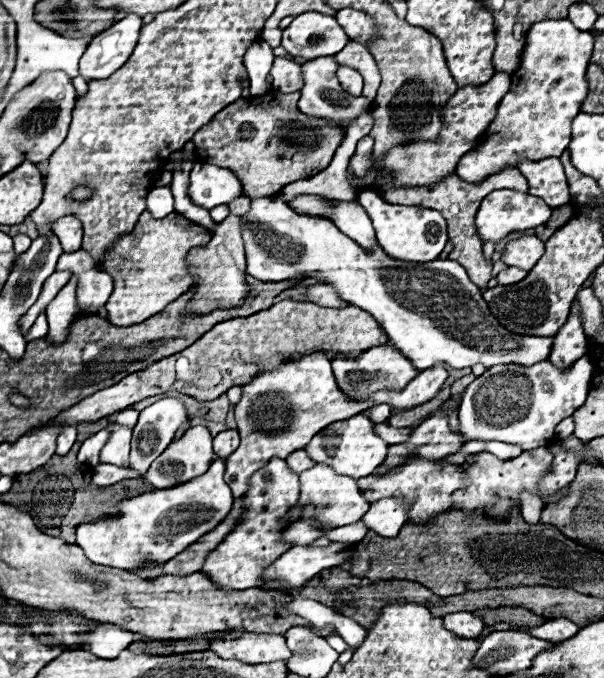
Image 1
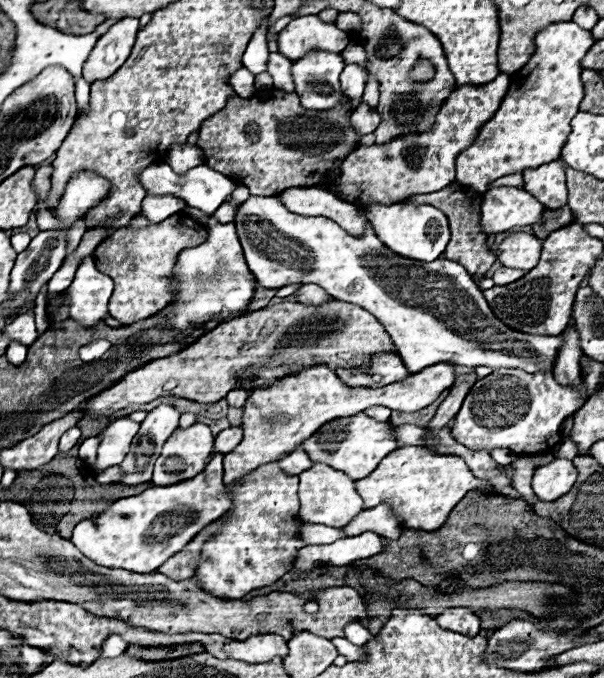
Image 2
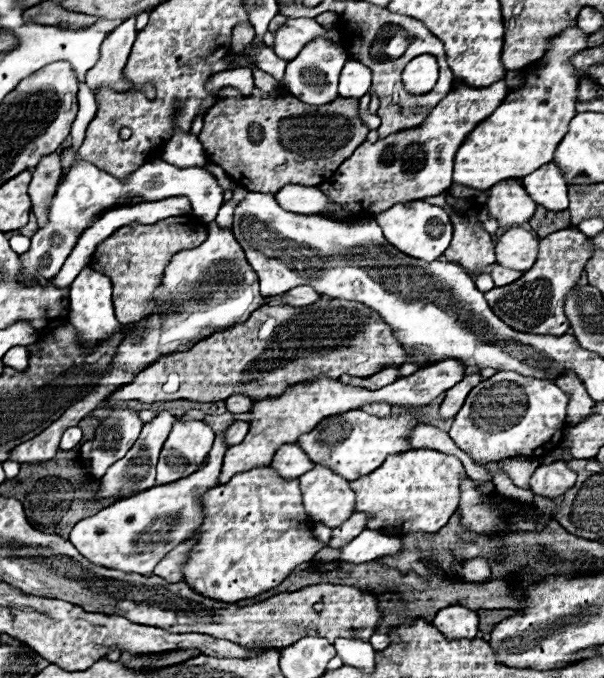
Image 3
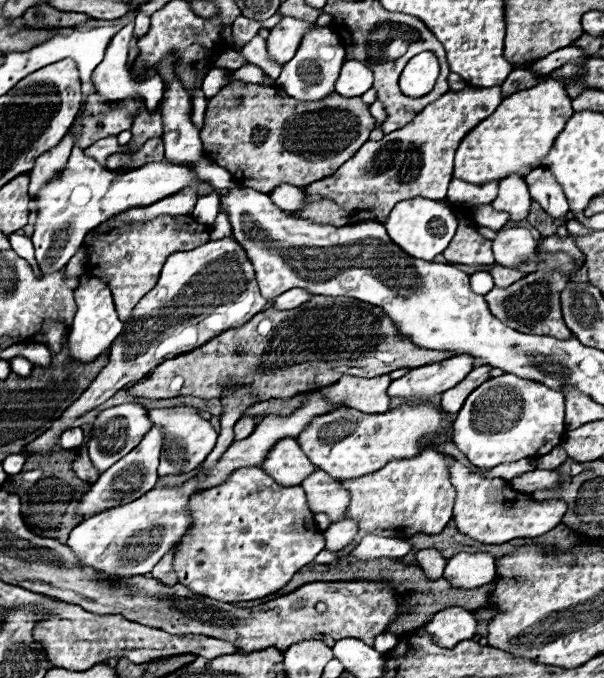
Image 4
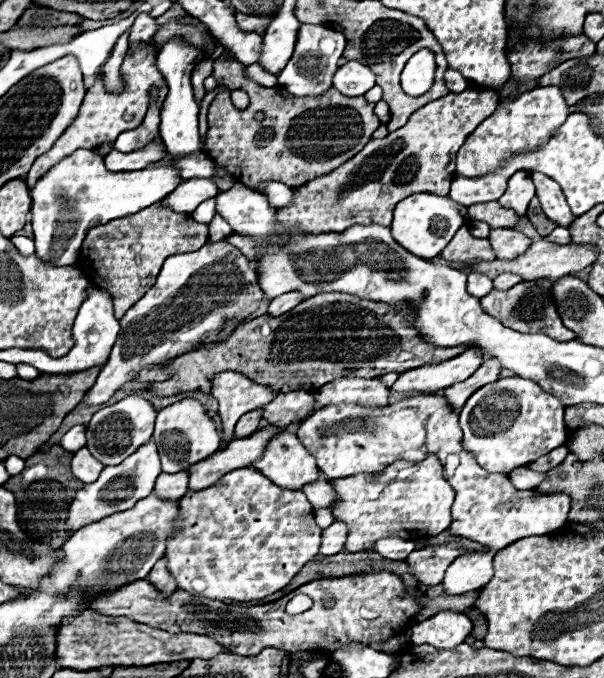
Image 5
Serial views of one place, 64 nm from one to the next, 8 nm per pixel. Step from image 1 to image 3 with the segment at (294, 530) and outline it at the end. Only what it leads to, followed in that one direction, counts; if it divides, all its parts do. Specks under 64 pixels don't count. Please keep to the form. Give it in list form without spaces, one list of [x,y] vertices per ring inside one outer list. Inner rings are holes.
[[[314,524],[314,528],[312,528],[312,536],[314,536],[318,542],[328,544],[330,538],[332,538],[332,528],[328,528],[328,526],[324,526],[324,524]]]

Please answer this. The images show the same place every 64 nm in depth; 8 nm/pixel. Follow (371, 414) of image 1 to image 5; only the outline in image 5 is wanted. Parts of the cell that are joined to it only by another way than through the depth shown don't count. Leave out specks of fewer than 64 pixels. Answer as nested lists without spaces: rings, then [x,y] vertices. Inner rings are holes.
[[[340,378],[330,384],[324,384],[316,394],[316,406],[330,404],[388,404],[390,390],[380,378]]]

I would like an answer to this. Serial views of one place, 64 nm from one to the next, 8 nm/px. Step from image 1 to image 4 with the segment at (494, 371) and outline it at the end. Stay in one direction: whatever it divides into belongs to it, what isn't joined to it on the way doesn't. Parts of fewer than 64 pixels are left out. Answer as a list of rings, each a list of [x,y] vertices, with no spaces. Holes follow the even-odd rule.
[[[502,374],[480,384],[464,402],[454,420],[454,444],[480,468],[494,468],[502,462],[516,462],[528,456],[544,456],[566,434],[564,394],[542,382]]]

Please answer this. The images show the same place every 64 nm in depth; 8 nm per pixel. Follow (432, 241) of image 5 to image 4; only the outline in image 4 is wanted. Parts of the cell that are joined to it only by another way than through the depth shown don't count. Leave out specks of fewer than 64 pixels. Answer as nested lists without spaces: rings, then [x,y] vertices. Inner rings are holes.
[[[412,198],[412,200],[398,202],[384,222],[384,228],[394,244],[398,244],[410,256],[428,260],[428,262],[432,262],[438,254],[446,250],[446,246],[450,244],[456,232],[456,226],[458,226],[458,220],[450,210],[450,206],[428,198]]]

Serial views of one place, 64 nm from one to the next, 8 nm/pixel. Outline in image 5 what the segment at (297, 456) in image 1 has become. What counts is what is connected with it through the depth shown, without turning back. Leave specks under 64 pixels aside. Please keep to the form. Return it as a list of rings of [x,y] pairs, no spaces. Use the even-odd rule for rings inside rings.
[[[280,432],[276,440],[270,440],[264,456],[254,464],[254,468],[274,484],[296,490],[320,476],[314,456],[306,452],[294,432]]]

